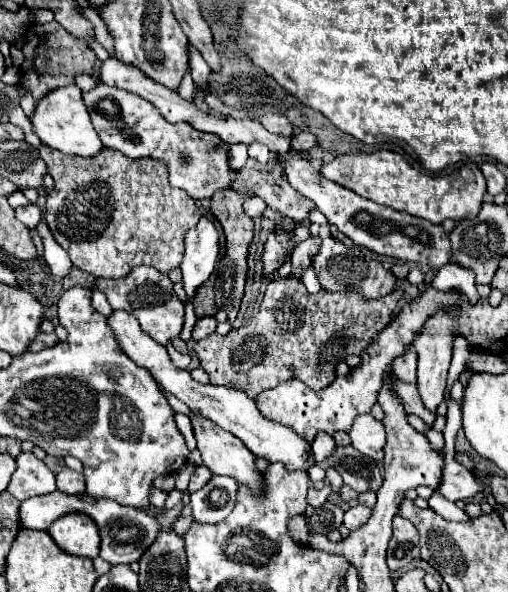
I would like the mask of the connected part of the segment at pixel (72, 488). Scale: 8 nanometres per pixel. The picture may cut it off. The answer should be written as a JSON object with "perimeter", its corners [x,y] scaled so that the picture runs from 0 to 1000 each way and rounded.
{"perimeter":[[[124,791],[112,801],[112,824],[128,834],[167,834],[167,807],[140,791]]]}

